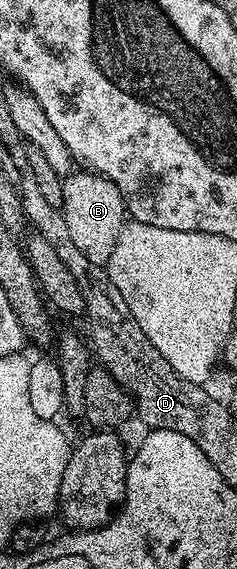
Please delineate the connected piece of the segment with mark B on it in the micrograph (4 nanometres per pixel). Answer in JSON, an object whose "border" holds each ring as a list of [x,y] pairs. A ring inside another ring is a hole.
{"border":[[[73,172],[63,181],[63,204],[61,215],[67,220],[67,232],[71,232],[71,244],[91,260],[91,264],[104,267],[115,252],[122,228],[127,221],[125,201],[110,178],[92,172]]]}

